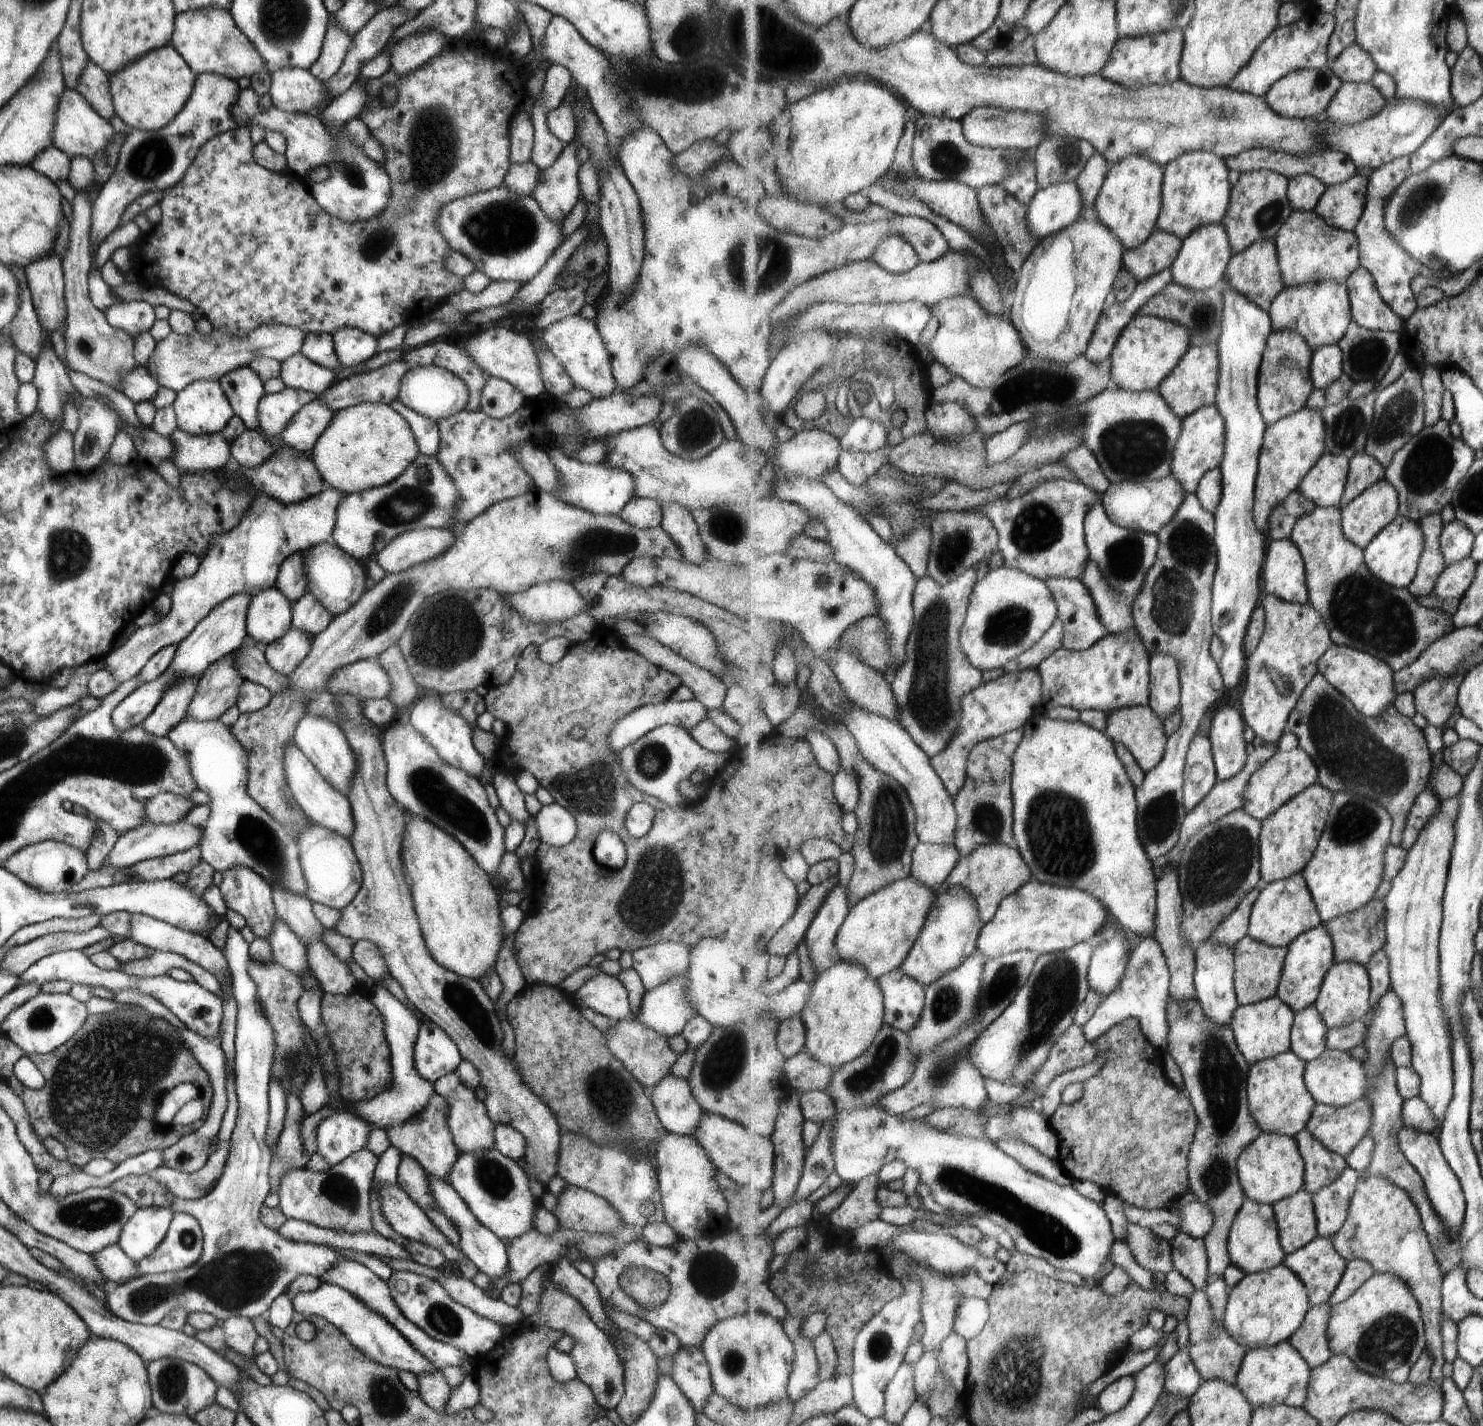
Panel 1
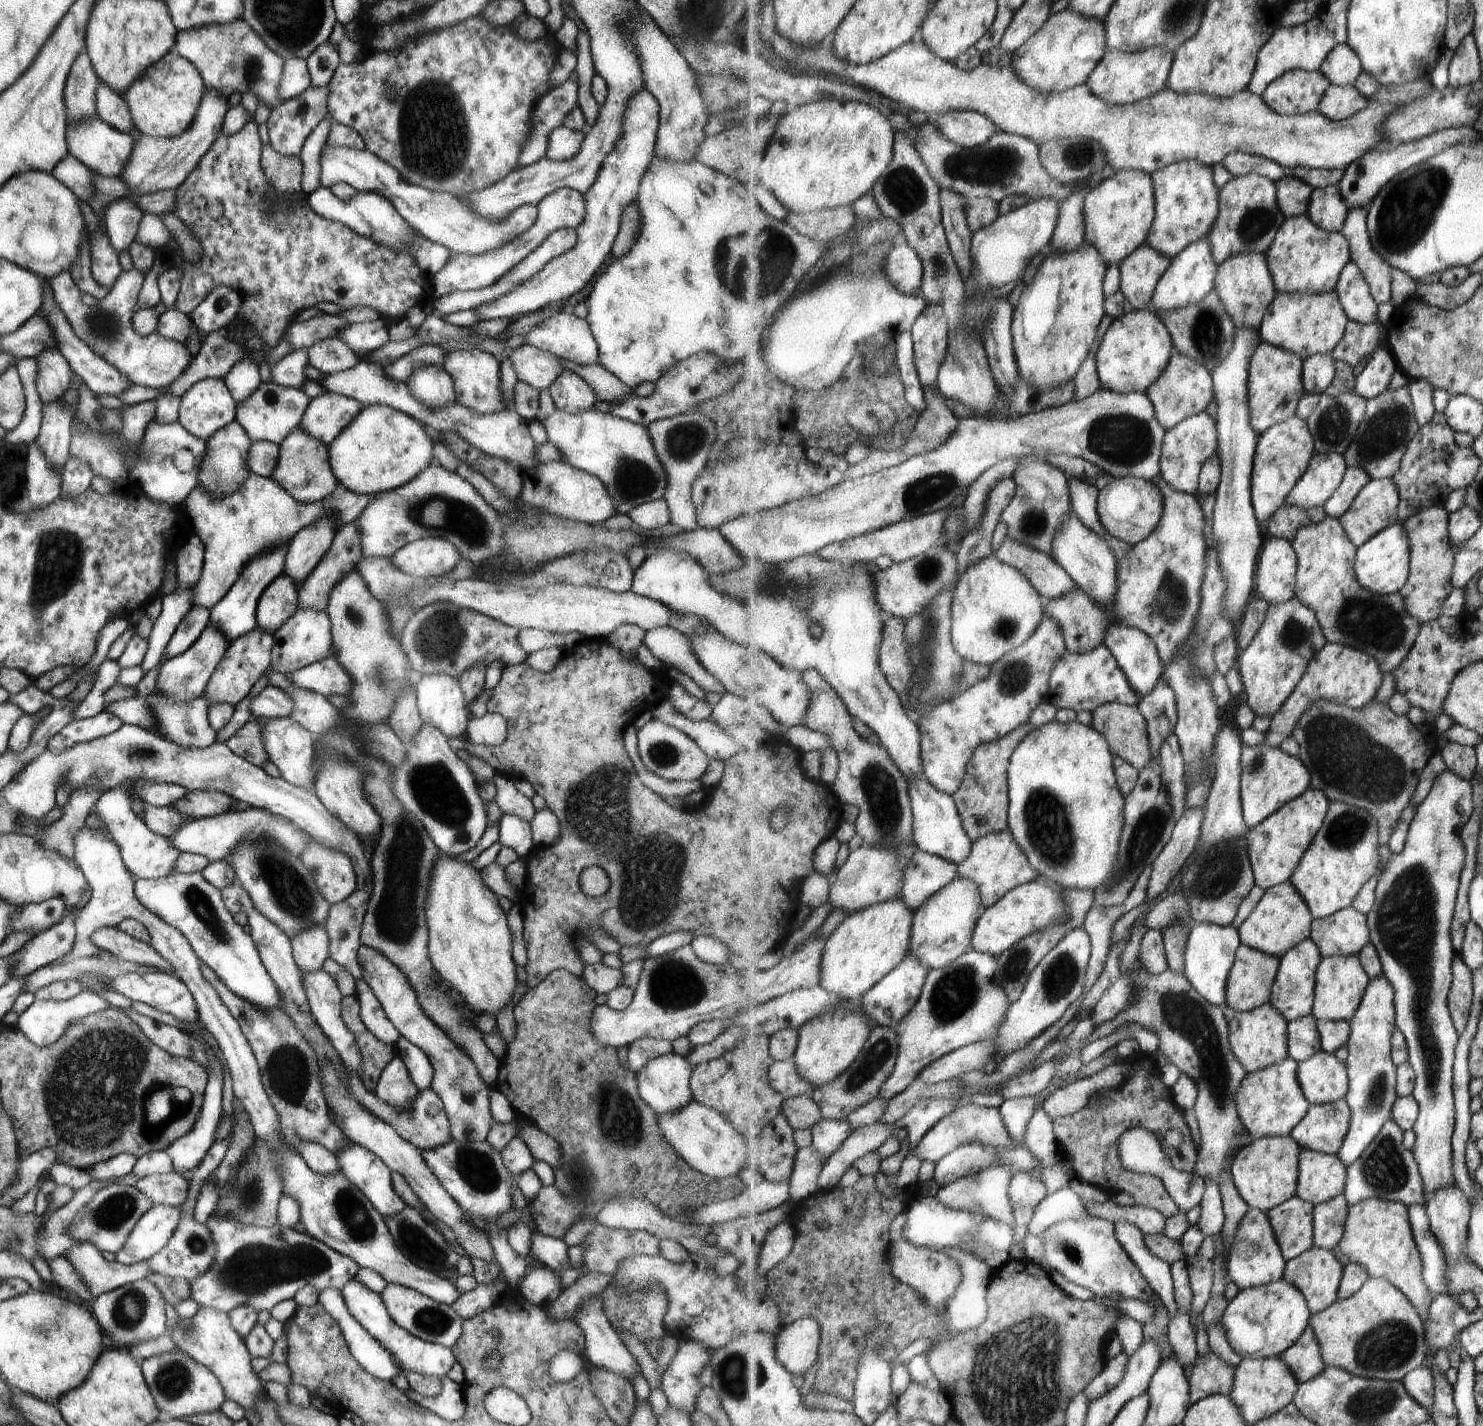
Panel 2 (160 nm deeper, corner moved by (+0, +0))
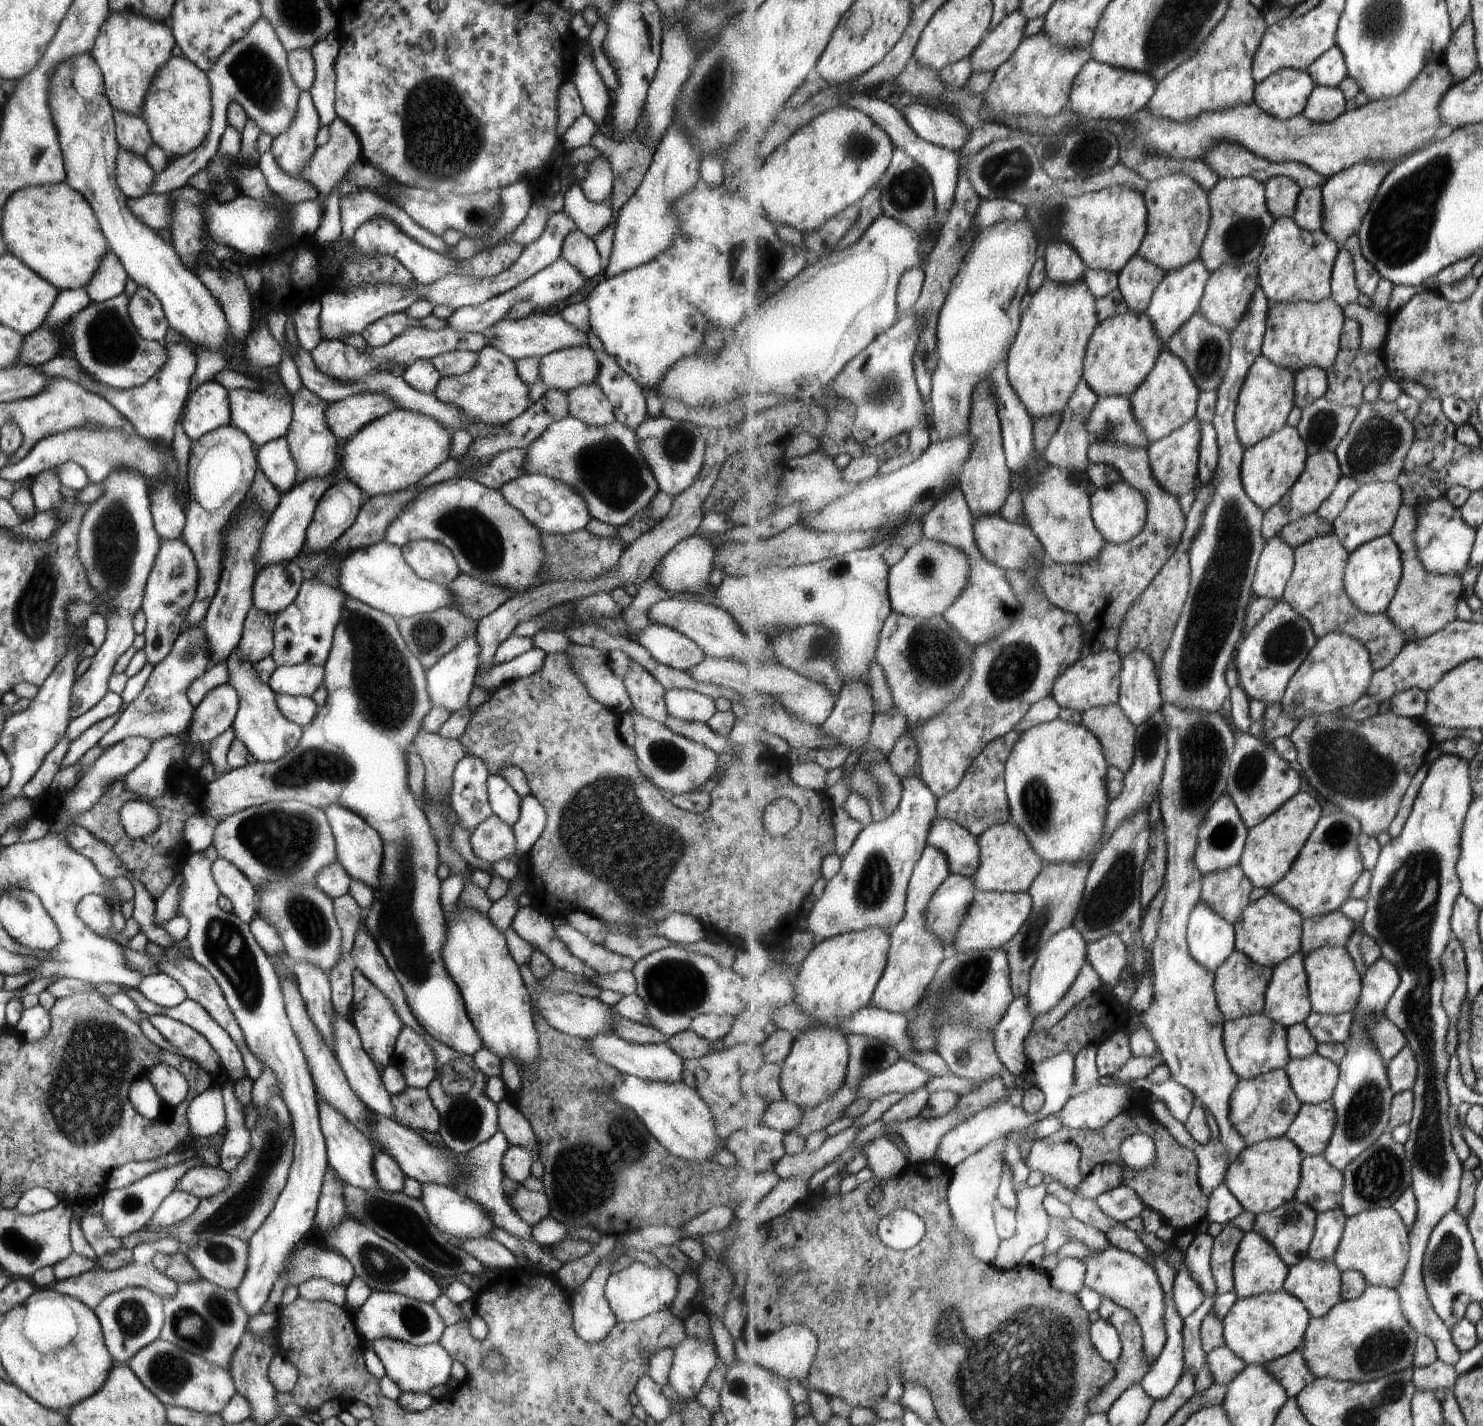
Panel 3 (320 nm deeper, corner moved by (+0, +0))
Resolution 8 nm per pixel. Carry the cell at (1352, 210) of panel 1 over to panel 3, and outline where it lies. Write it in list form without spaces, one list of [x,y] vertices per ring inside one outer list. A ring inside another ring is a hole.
[[[1322,187],[1303,189],[1298,198],[1295,222],[1306,231],[1316,231],[1324,225]]]

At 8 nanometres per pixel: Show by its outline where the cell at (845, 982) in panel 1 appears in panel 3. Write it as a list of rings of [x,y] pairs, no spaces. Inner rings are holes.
[[[830,1027],[807,1029],[795,1038],[789,1056],[784,1060],[780,1085],[786,1101],[799,1108],[812,1109],[823,1105],[844,1088],[850,1059],[849,1041],[846,1033]]]

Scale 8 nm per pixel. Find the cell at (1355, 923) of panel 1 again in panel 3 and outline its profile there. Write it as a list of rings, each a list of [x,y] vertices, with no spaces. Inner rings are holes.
[[[1339,910],[1308,918],[1303,925],[1302,951],[1308,955],[1325,945],[1339,945],[1346,948],[1353,931],[1357,928],[1359,928],[1357,923]]]

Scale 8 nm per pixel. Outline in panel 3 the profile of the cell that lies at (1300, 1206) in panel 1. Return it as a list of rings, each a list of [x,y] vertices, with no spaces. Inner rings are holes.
[[[1296,1198],[1270,1213],[1255,1216],[1253,1230],[1264,1236],[1290,1267],[1298,1265],[1308,1256],[1310,1245],[1316,1233],[1318,1212],[1301,1204]]]

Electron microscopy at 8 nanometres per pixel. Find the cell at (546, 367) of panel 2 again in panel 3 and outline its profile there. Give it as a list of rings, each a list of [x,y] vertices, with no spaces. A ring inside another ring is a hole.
[[[588,345],[559,349],[539,359],[538,378],[547,389],[568,391],[594,383],[597,375],[598,362]]]

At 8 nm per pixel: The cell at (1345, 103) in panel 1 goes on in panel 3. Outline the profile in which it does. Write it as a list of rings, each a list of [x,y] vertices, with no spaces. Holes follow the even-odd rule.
[[[1317,85],[1305,105],[1304,115],[1316,123],[1330,123],[1346,113],[1351,106],[1339,87]]]

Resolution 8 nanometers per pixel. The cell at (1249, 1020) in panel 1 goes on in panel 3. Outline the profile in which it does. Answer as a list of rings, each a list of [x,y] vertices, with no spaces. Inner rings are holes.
[[[1251,1015],[1224,1024],[1224,1047],[1230,1065],[1241,1079],[1286,1069],[1292,1061],[1288,1049],[1288,1028],[1274,1022],[1268,1015]]]

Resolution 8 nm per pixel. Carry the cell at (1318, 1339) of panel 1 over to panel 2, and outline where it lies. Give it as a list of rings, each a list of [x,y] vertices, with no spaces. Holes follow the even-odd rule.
[[[1309,1326],[1295,1345],[1280,1354],[1283,1362],[1292,1370],[1295,1378],[1304,1383],[1324,1372],[1326,1364],[1323,1360],[1319,1343],[1313,1329]]]

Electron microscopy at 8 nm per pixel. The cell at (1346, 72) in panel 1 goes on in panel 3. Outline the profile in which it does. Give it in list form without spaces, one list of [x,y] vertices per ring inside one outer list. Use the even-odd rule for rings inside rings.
[[[1333,46],[1307,70],[1317,85],[1338,87],[1348,77],[1348,66],[1340,46]]]

